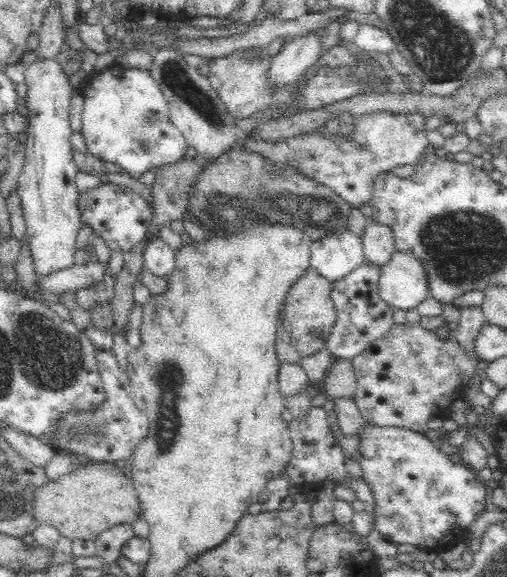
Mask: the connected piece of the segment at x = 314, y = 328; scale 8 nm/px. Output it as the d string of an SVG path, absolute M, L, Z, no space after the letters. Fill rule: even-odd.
M310 266L294 280L281 302L279 314L284 328L288 331L292 346L300 357L307 357L318 352L318 347L327 343L329 334L336 320L335 308L331 299L332 283Z

